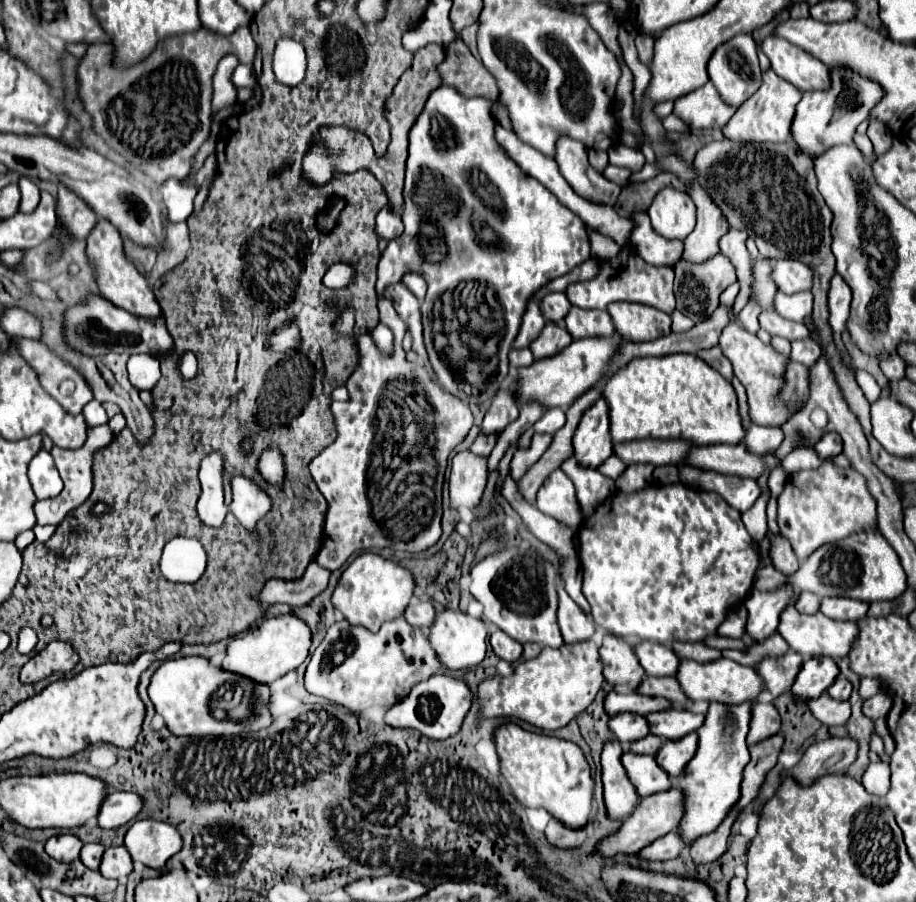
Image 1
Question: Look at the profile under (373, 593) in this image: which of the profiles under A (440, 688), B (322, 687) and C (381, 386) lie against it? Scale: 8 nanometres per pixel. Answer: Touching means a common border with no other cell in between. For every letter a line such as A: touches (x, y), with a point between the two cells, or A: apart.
A: apart
B: touches (369, 628)
C: touches (368, 550)

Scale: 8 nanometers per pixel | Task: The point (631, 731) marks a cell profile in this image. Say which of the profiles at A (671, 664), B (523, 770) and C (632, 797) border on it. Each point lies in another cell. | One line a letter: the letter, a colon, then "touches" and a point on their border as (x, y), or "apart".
A: apart
B: apart
C: touches (620, 743)

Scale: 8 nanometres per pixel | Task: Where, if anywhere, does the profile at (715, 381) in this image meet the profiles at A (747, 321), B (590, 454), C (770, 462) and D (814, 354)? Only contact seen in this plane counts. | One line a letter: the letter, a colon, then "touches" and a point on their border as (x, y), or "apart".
A: apart
B: touches (608, 419)
C: touches (719, 443)
D: apart

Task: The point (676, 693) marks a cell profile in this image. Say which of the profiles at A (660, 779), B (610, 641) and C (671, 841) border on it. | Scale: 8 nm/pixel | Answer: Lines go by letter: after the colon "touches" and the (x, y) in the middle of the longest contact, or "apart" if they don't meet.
A: apart
B: touches (640, 683)
C: apart

